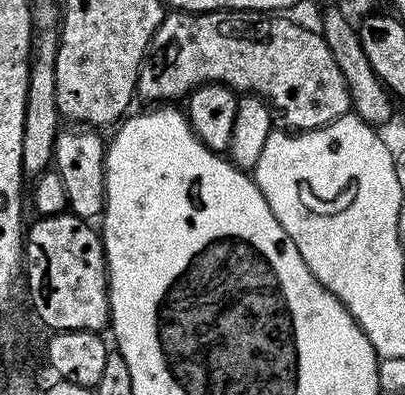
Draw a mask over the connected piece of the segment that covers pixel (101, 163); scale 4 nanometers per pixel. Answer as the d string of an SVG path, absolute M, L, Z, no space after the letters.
M69 125L58 130L54 141L52 170L57 171L66 191L68 210L80 219L93 221L105 210L105 148L102 132L88 125Z

